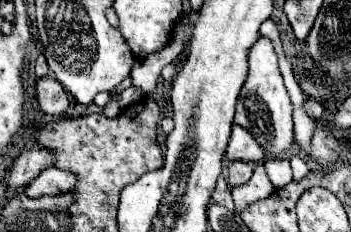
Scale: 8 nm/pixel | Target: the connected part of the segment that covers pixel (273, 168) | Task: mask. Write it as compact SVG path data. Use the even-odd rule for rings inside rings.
M266 160L264 166L266 166L266 174L276 190L280 190L280 188L284 188L284 184L292 182L292 168L290 168L288 160Z

